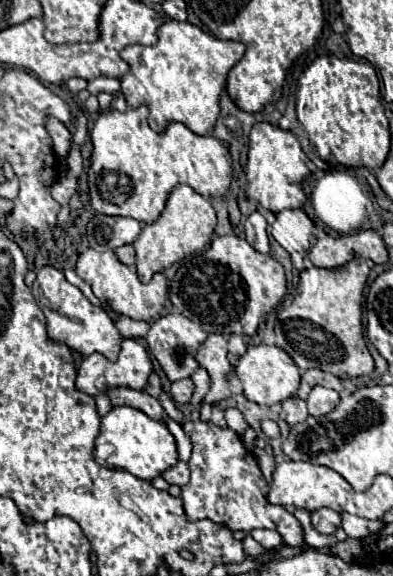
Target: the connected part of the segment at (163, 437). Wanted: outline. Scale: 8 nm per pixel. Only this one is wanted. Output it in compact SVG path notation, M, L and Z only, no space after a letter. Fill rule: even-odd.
M113 407L103 419L101 419L101 435L95 441L95 447L111 443L115 447L115 451L105 457L103 461L97 459L103 467L109 469L123 469L129 471L131 475L135 475L137 479L143 481L153 481L155 477L159 477L163 471L171 469L177 463L177 447L175 447L175 439L169 433L167 425L161 421L155 421L151 417L147 417L143 411L133 409L133 407Z

